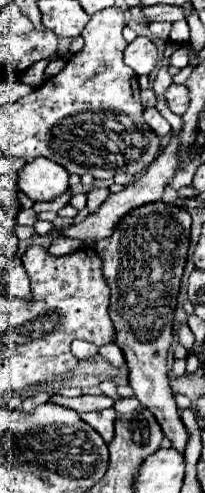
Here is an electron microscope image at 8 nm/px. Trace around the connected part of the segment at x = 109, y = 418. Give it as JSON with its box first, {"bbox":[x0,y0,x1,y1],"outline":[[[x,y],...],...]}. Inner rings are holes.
{"bbox":[80,409,116,443],"outline":[[[104,409],[104,411],[92,411],[92,413],[82,413],[80,415],[92,429],[96,429],[106,443],[114,437],[114,421],[116,421],[116,409]]]}

